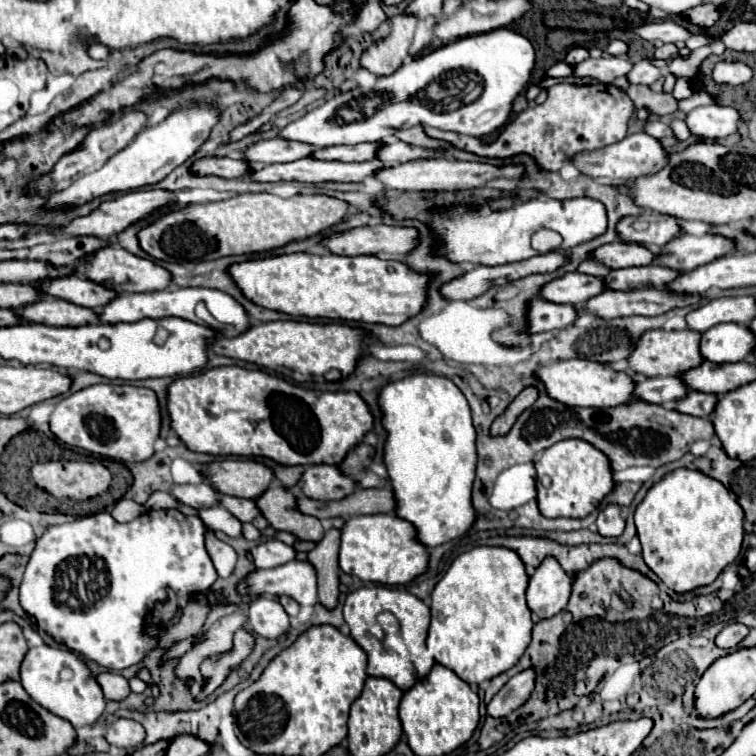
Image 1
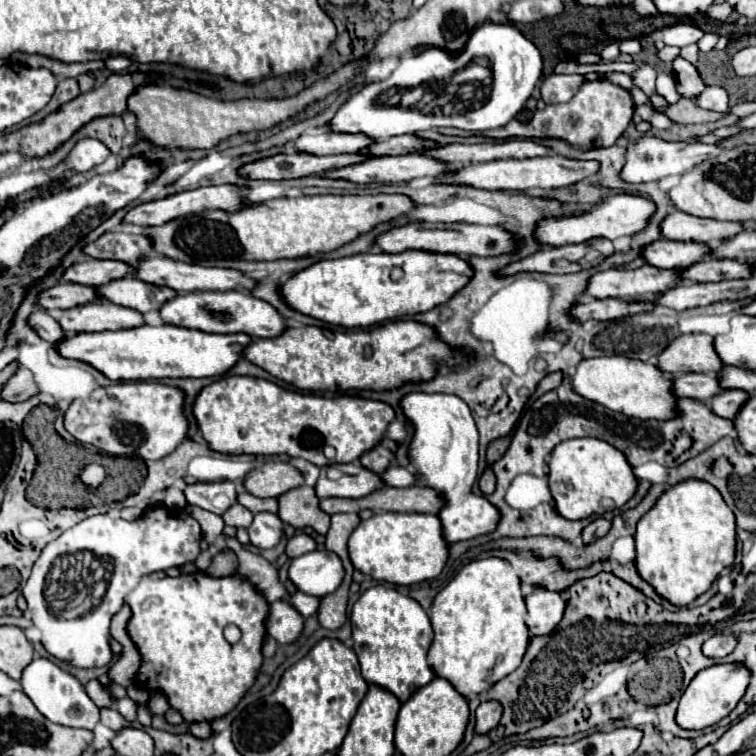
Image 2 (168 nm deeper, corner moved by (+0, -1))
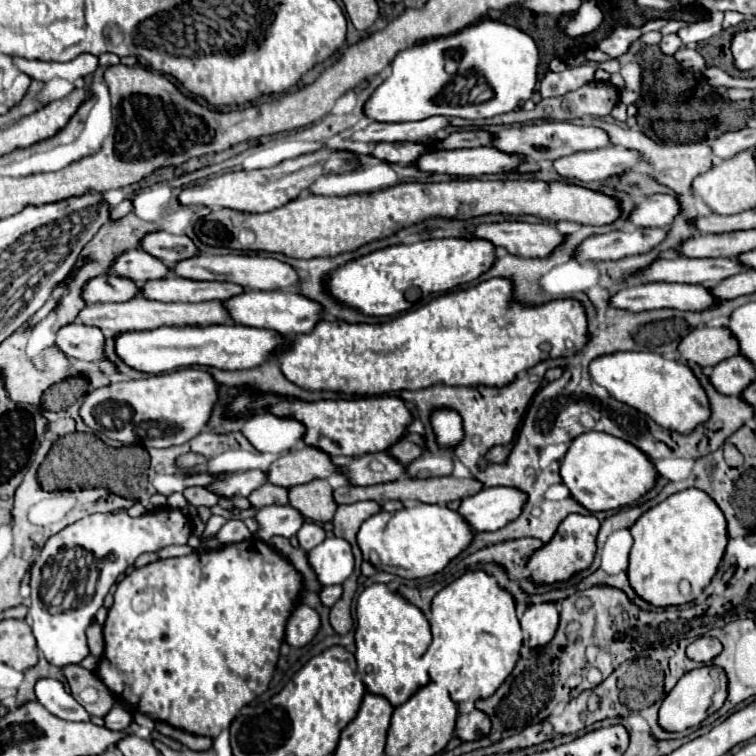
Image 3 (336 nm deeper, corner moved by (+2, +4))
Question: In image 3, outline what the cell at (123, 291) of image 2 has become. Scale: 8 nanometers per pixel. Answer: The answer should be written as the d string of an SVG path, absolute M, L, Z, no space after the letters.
M169 275L165 279L147 281L141 285L143 297L155 301L211 301L211 299L229 299L237 293L245 293L245 287L233 285L227 281L189 281L185 277Z

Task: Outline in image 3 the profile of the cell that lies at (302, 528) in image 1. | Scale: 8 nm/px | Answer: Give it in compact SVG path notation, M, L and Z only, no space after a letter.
M315 479L289 489L289 505L299 509L305 519L319 523L331 521L337 509L337 503L333 501L333 489L325 479Z

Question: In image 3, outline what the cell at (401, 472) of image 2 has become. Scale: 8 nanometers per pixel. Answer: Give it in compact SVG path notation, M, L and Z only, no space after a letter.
M431 455L431 457L419 457L409 463L407 475L417 479L427 477L439 477L439 475L451 475L453 473L453 459L449 455Z

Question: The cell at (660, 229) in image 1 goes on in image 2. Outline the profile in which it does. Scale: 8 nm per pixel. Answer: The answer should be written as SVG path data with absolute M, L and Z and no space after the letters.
M671 210L667 218L659 224L661 236L679 240L679 242L703 242L713 244L719 240L727 240L741 230L739 222L719 222L697 218L679 210Z

